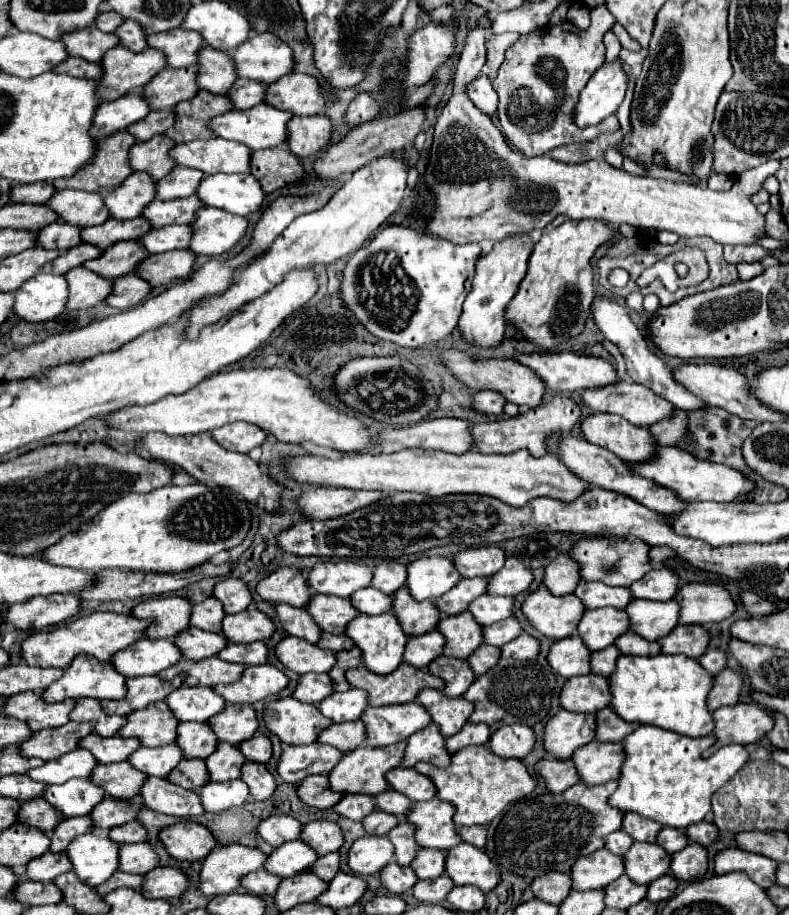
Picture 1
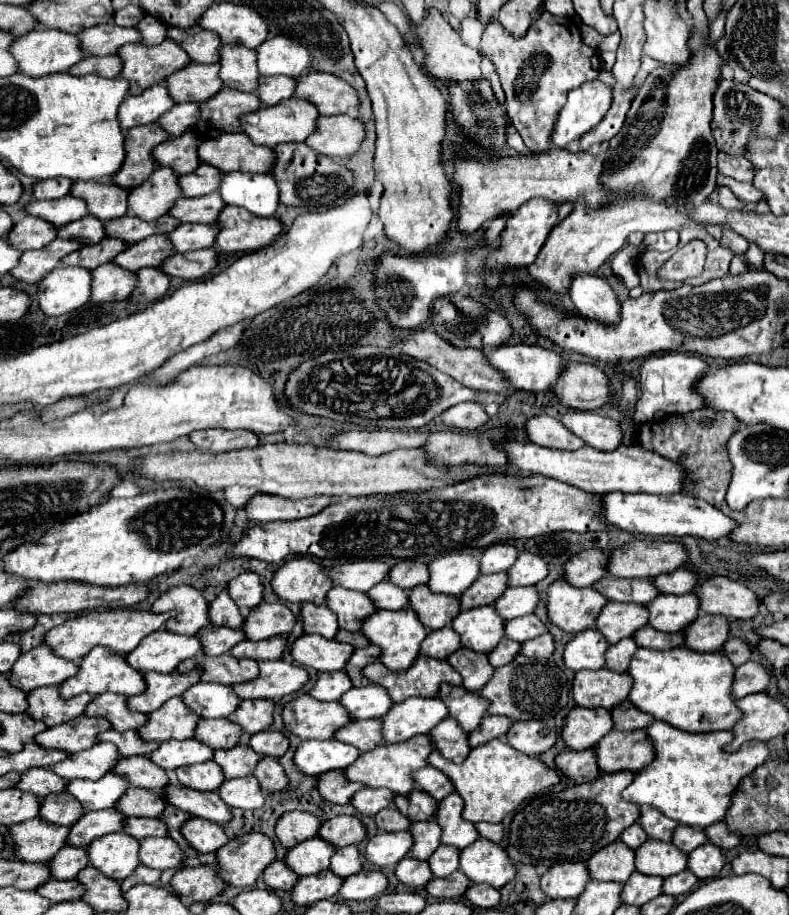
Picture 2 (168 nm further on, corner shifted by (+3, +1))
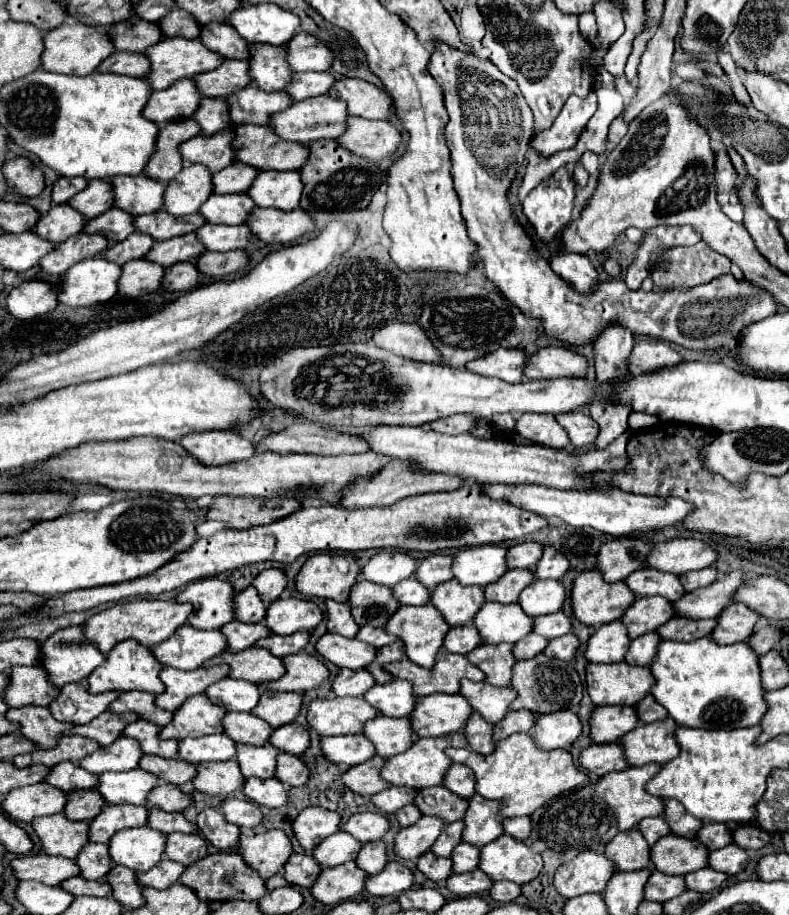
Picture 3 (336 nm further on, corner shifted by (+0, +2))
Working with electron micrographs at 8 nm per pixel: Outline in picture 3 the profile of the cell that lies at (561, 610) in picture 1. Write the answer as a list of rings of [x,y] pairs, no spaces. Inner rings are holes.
[[[584,571],[576,577],[572,589],[572,609],[578,621],[600,627],[620,619],[636,601],[636,595],[624,581],[608,583],[600,571]]]

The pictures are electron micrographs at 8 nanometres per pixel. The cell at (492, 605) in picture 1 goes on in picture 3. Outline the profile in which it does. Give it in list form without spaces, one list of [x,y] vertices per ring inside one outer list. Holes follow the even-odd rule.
[[[536,581],[532,587],[526,587],[520,595],[520,605],[522,609],[532,615],[550,615],[562,609],[566,601],[566,589],[560,581]]]

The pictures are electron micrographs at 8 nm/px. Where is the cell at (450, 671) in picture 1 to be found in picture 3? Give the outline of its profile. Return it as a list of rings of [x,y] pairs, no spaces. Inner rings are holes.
[[[512,643],[480,645],[476,651],[468,653],[468,659],[486,673],[488,683],[508,687],[512,679],[512,667],[516,663],[512,647]]]

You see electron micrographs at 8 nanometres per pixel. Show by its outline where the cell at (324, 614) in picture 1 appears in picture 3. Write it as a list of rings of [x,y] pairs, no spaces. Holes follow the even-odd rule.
[[[360,579],[352,587],[350,603],[352,603],[352,615],[356,623],[372,625],[372,627],[384,627],[386,621],[400,607],[390,587],[366,579]]]

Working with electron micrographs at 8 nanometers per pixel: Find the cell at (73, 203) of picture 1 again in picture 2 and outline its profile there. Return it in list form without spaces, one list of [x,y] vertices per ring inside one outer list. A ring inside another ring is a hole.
[[[73,182],[69,194],[75,196],[75,198],[85,200],[87,212],[91,216],[97,216],[101,222],[125,216],[129,212],[129,208],[127,208],[127,190],[119,188],[111,182],[105,182],[105,184]]]

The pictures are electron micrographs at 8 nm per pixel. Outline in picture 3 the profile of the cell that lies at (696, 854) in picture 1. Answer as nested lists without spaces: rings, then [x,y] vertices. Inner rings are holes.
[[[734,843],[730,847],[710,851],[710,867],[716,871],[724,871],[728,875],[740,873],[746,867],[746,863],[748,863],[746,851]]]

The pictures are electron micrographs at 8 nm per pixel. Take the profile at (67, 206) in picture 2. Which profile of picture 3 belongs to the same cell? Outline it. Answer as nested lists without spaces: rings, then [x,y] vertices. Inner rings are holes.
[[[92,179],[92,181],[88,181],[86,191],[80,191],[80,195],[76,195],[76,199],[72,199],[72,203],[68,203],[68,205],[78,209],[80,213],[84,213],[84,217],[94,219],[114,205],[112,183],[108,183],[104,179]]]

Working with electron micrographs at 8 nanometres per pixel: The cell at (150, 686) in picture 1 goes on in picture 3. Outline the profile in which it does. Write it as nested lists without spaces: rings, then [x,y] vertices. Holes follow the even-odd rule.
[[[218,665],[210,669],[200,667],[194,671],[180,671],[174,667],[164,667],[164,671],[160,673],[160,679],[164,681],[166,691],[156,697],[156,703],[160,703],[160,707],[168,711],[176,711],[188,697],[204,693],[208,685],[226,677],[228,671],[230,667],[226,665]]]

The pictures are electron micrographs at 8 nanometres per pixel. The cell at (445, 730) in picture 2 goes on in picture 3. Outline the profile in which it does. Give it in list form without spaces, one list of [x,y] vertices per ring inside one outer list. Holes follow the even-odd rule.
[[[476,711],[472,713],[472,719],[468,719],[464,733],[468,735],[468,743],[470,743],[472,751],[476,751],[480,755],[490,755],[496,751],[496,741],[492,737],[494,725],[484,721],[480,713],[476,713]]]

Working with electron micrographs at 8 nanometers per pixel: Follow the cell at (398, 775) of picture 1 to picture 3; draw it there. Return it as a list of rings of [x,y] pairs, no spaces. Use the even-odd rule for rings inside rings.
[[[454,763],[448,769],[444,785],[450,787],[452,793],[464,795],[466,799],[476,795],[476,777],[474,777],[474,771],[470,767],[466,767],[466,765],[460,765],[460,763]]]

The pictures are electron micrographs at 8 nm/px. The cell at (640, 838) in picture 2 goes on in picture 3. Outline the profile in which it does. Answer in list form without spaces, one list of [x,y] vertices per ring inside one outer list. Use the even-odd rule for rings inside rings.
[[[662,815],[660,817],[648,817],[638,827],[640,827],[640,831],[644,831],[644,837],[648,839],[650,845],[654,845],[660,837],[670,833],[670,827]]]

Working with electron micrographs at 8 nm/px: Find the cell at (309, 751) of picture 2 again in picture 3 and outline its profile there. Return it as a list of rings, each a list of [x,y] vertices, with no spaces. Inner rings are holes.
[[[364,733],[322,737],[322,751],[332,763],[340,763],[344,769],[366,763],[376,755],[376,747]]]

